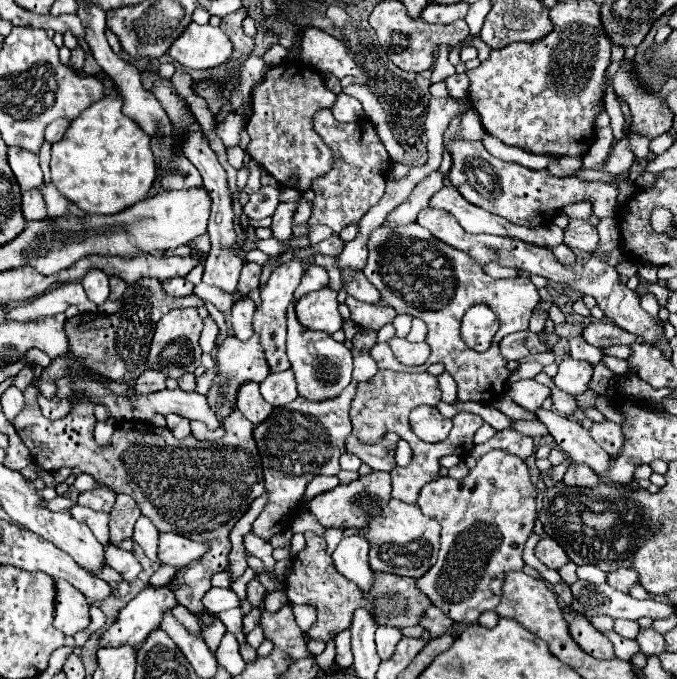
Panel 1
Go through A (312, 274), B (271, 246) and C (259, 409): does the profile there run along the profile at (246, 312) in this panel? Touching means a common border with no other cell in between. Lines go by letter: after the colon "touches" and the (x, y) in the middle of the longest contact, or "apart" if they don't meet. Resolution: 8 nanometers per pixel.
A: apart
B: apart
C: apart

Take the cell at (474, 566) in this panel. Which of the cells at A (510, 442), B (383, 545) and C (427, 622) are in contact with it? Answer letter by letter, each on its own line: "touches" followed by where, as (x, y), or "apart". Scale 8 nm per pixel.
A: touches (506, 453)
B: touches (439, 537)
C: touches (443, 613)

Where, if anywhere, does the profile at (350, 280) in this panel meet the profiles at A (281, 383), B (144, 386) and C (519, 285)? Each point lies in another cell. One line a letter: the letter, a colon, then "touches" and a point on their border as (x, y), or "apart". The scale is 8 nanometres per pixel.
A: apart
B: apart
C: touches (371, 283)

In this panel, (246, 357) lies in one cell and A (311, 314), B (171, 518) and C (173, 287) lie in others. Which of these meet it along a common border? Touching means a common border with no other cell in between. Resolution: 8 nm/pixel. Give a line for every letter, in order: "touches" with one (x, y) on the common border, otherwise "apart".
A: apart
B: touches (228, 416)
C: apart

